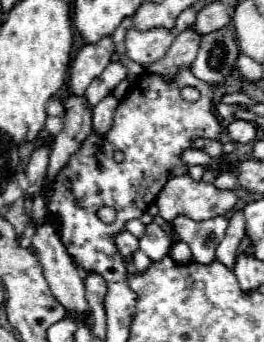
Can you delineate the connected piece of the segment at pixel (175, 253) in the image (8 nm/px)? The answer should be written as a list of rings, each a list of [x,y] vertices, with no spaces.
[[[178,242],[170,248],[170,256],[176,260],[176,262],[188,262],[192,258],[192,252],[190,248],[186,246],[186,242]]]

